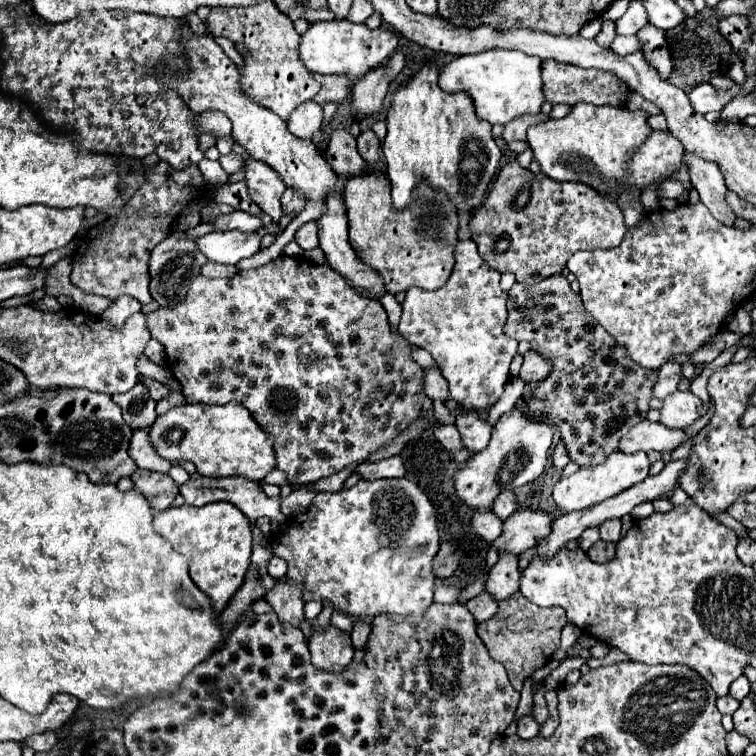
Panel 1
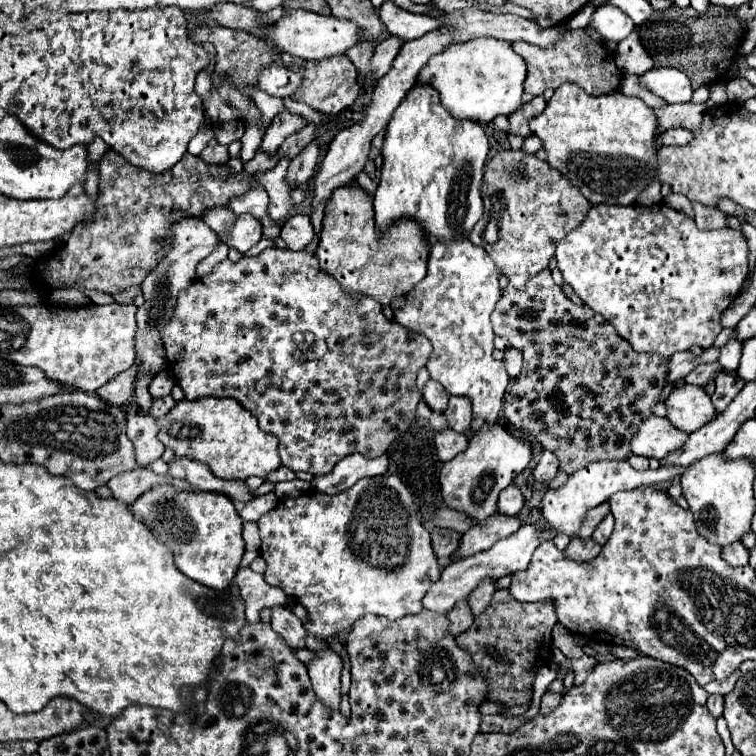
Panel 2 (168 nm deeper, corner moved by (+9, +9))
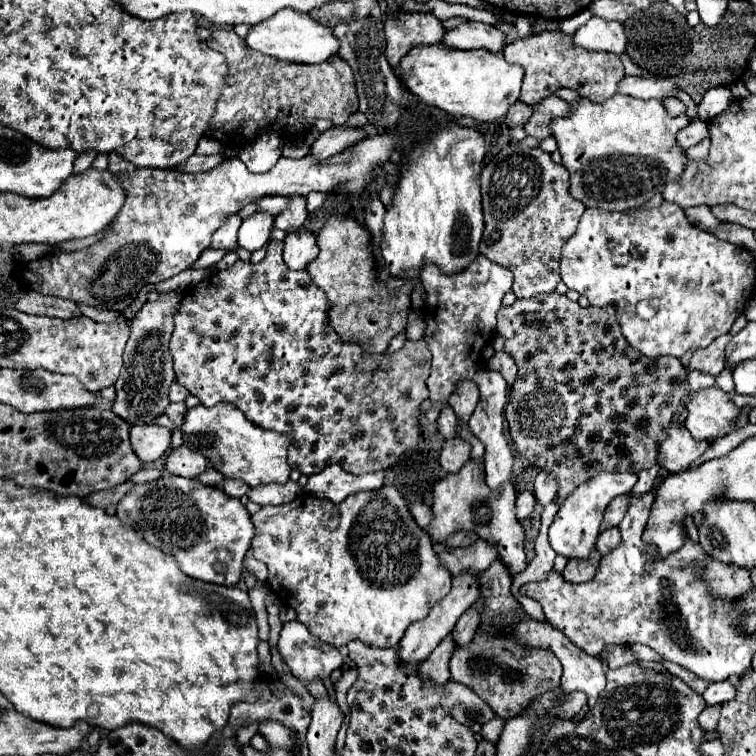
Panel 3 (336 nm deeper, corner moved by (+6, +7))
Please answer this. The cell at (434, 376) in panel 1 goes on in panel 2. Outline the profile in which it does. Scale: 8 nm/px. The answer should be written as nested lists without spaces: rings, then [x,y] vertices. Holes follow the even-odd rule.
[[[427,381],[425,389],[423,389],[423,401],[437,413],[443,413],[445,407],[447,407],[447,399],[449,399],[449,393],[441,387],[441,383],[437,381]]]

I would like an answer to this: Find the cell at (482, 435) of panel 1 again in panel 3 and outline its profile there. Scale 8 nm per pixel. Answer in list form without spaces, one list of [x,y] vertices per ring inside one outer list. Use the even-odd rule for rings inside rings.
[[[462,381],[460,385],[456,385],[452,397],[448,399],[448,405],[452,405],[458,421],[468,423],[472,411],[476,409],[478,403],[478,389],[472,381]]]

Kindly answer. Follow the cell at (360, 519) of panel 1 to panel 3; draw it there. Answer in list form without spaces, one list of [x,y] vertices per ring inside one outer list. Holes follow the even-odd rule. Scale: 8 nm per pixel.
[[[394,485],[376,491],[358,491],[342,503],[302,493],[286,505],[262,507],[254,513],[252,523],[256,529],[252,553],[268,567],[270,589],[282,603],[296,609],[298,619],[314,637],[334,647],[344,647],[352,639],[374,647],[396,645],[408,625],[424,619],[430,607],[440,601],[452,585],[452,575],[434,553],[432,539],[416,525],[408,501]]]

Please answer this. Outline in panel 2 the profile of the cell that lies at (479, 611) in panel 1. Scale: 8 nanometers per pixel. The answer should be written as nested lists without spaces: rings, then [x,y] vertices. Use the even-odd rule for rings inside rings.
[[[467,601],[457,603],[447,617],[449,617],[449,635],[451,637],[457,637],[459,633],[467,631],[471,627],[471,623],[473,623],[473,615],[469,613]]]

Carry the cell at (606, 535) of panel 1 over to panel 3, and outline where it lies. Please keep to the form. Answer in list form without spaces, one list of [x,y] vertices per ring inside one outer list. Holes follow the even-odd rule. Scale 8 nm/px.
[[[612,527],[612,529],[606,529],[606,531],[600,533],[598,543],[596,543],[596,549],[598,549],[602,555],[606,555],[606,553],[610,553],[616,545],[620,545],[620,531],[618,531],[618,527]]]

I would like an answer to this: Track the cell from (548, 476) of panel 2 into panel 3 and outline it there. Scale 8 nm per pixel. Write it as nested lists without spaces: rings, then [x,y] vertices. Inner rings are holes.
[[[540,471],[536,481],[534,481],[534,497],[540,505],[546,505],[550,503],[558,493],[558,483],[556,483],[556,477],[552,473],[546,473],[546,471]]]

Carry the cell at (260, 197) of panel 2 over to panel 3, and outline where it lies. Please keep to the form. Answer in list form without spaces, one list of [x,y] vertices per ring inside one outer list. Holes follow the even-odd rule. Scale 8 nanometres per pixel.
[[[260,197],[254,201],[258,205],[258,211],[270,213],[270,215],[278,215],[286,209],[288,205],[288,197]]]

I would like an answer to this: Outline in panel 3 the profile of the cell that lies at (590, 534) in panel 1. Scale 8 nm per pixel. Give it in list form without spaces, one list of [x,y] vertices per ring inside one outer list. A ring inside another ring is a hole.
[[[628,495],[626,497],[616,497],[616,501],[612,501],[608,505],[608,509],[604,511],[604,519],[602,519],[600,529],[606,531],[610,527],[616,527],[622,521],[622,517],[624,517],[626,507],[628,507]]]

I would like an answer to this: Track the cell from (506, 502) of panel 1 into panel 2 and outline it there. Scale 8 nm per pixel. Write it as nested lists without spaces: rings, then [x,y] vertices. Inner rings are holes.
[[[509,485],[507,489],[501,491],[501,495],[499,495],[499,513],[513,517],[521,511],[521,507],[523,507],[523,495],[515,485]]]

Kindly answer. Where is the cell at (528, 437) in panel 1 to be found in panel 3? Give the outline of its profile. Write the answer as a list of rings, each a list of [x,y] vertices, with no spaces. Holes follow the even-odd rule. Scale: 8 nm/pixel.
[[[470,459],[458,473],[448,473],[444,479],[440,479],[434,485],[434,521],[428,529],[430,537],[438,543],[444,541],[454,531],[474,531],[480,539],[486,539],[490,543],[498,545],[500,559],[508,567],[508,571],[520,573],[526,569],[526,555],[524,555],[524,531],[514,515],[514,499],[516,499],[516,487],[514,481],[506,481],[500,491],[492,491],[486,485],[486,473],[484,463]]]

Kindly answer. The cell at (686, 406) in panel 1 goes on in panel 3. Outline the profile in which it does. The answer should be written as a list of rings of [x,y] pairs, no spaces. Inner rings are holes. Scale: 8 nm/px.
[[[718,387],[696,391],[688,401],[686,411],[688,417],[684,421],[684,427],[698,441],[728,433],[732,429],[734,417],[738,417],[740,413],[740,409],[730,401],[730,395],[726,395]]]

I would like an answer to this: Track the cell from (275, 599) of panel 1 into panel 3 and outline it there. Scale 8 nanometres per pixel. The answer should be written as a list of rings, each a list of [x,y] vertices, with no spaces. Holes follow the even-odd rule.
[[[288,621],[280,631],[278,651],[296,677],[312,681],[316,677],[326,679],[334,669],[344,665],[344,655],[312,637],[304,623]]]

